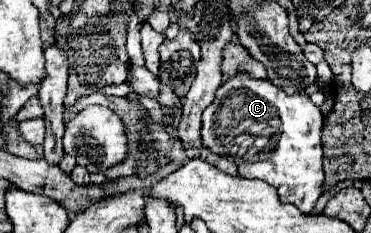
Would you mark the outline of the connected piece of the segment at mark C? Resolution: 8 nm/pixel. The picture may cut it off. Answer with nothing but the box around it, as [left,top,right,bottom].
[203,74,323,214]

